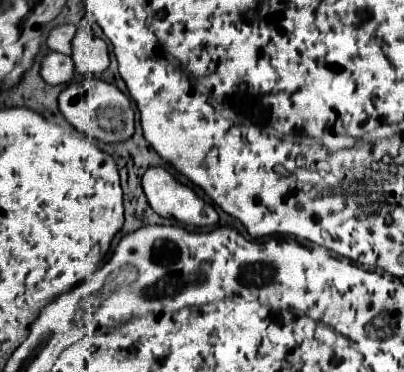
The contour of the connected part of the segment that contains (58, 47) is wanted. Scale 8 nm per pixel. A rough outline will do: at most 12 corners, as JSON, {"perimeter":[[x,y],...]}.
{"perimeter":[[59,25],[47,45],[63,55],[71,55],[75,25]]}

